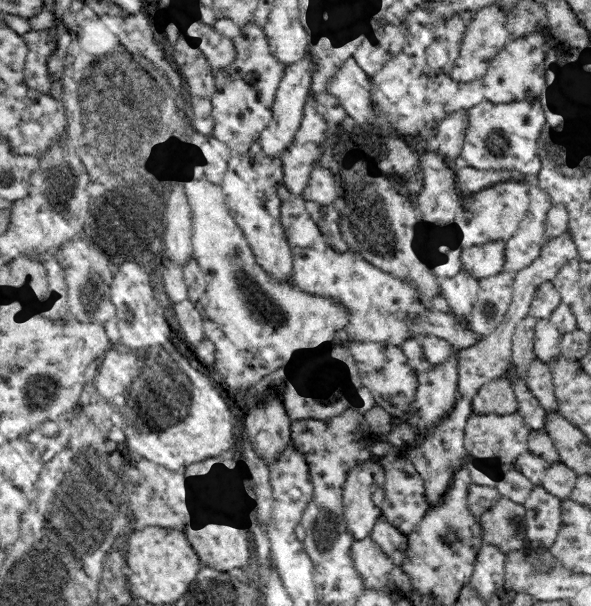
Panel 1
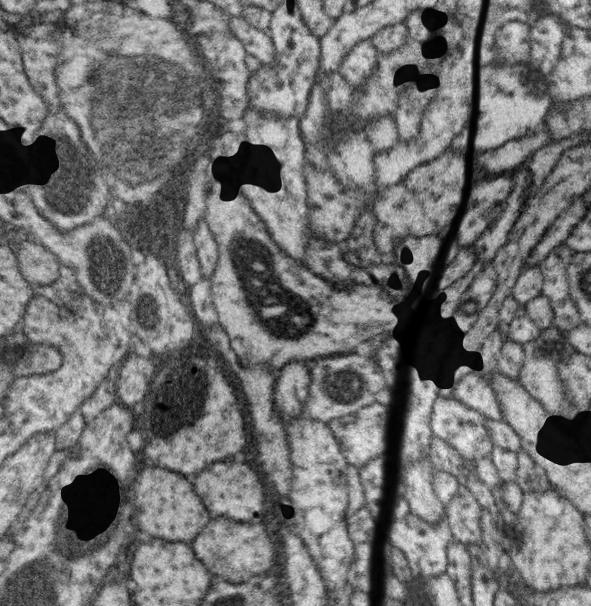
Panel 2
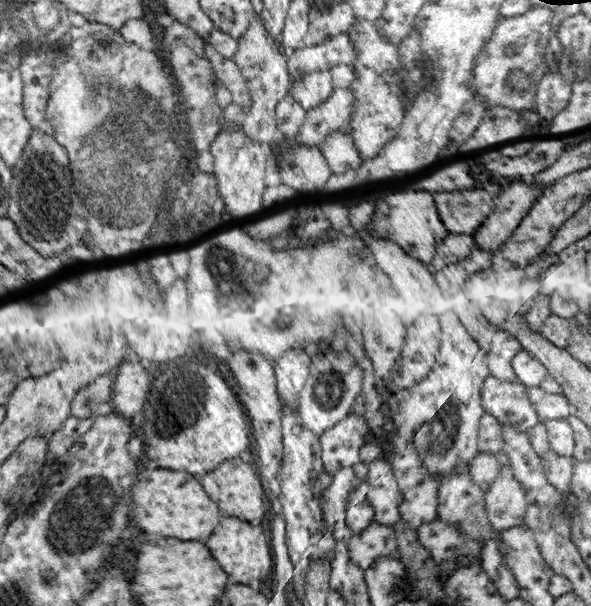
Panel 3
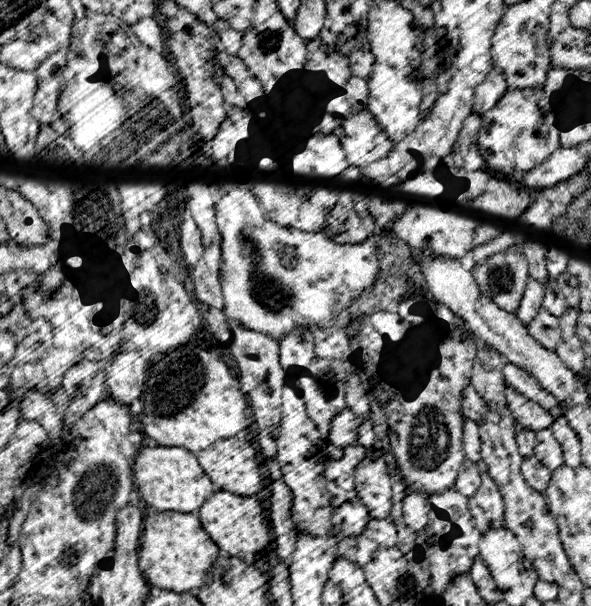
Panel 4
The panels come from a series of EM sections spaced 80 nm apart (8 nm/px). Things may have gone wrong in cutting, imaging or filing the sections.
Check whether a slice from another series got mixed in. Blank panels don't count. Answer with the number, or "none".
none

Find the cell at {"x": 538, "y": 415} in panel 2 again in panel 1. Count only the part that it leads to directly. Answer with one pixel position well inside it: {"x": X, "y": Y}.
{"x": 576, "y": 451}

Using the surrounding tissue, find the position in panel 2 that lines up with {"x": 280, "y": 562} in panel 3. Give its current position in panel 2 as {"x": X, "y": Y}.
{"x": 297, "y": 548}

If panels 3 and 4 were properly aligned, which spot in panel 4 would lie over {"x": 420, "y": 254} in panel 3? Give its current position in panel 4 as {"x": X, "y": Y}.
{"x": 453, "y": 247}

